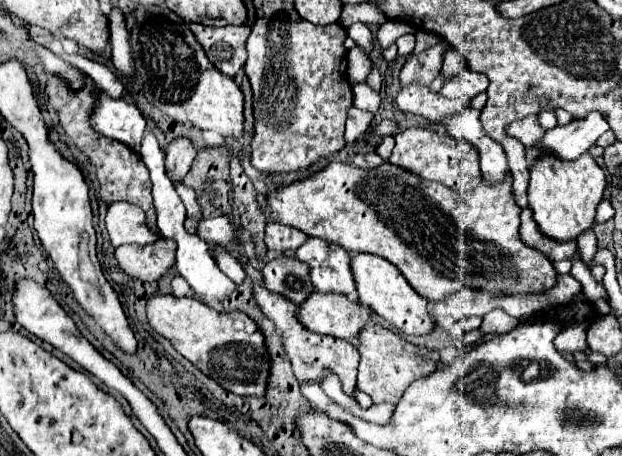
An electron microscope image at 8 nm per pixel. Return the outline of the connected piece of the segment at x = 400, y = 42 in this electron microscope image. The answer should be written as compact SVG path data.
M406 34L401 36L396 41L396 46L399 47L399 55L411 55L415 49L416 37L415 34Z

